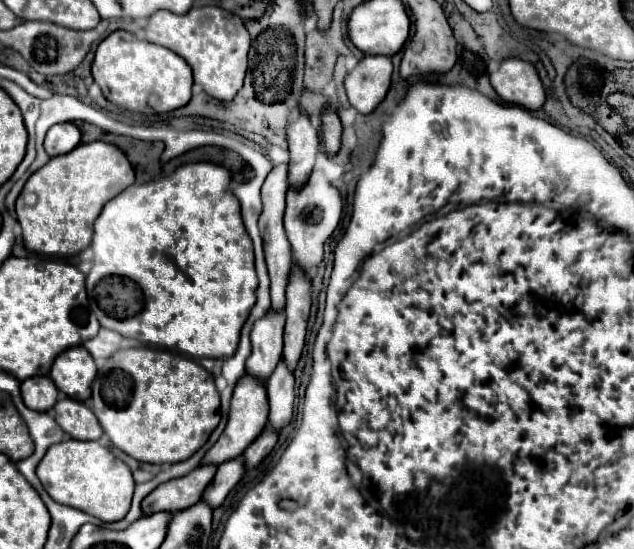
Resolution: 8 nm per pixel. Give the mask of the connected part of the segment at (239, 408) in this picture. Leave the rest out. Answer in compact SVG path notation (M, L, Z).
M244 374L234 388L234 396L232 396L232 404L230 404L230 418L226 424L226 430L222 432L222 436L218 438L218 442L206 452L202 464L222 464L226 460L232 460L236 456L240 456L256 438L258 434L264 430L266 422L268 422L268 394L266 394L266 386L250 374Z

